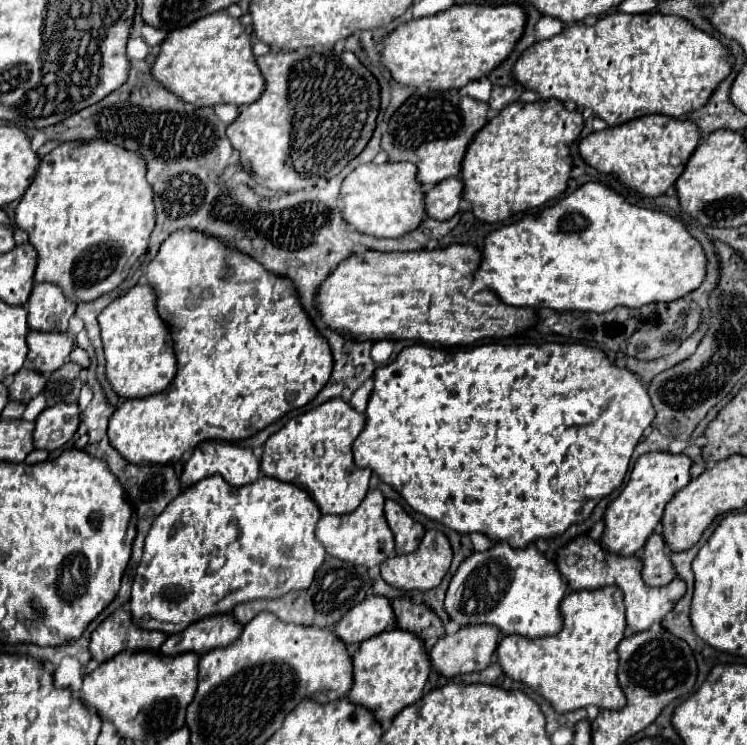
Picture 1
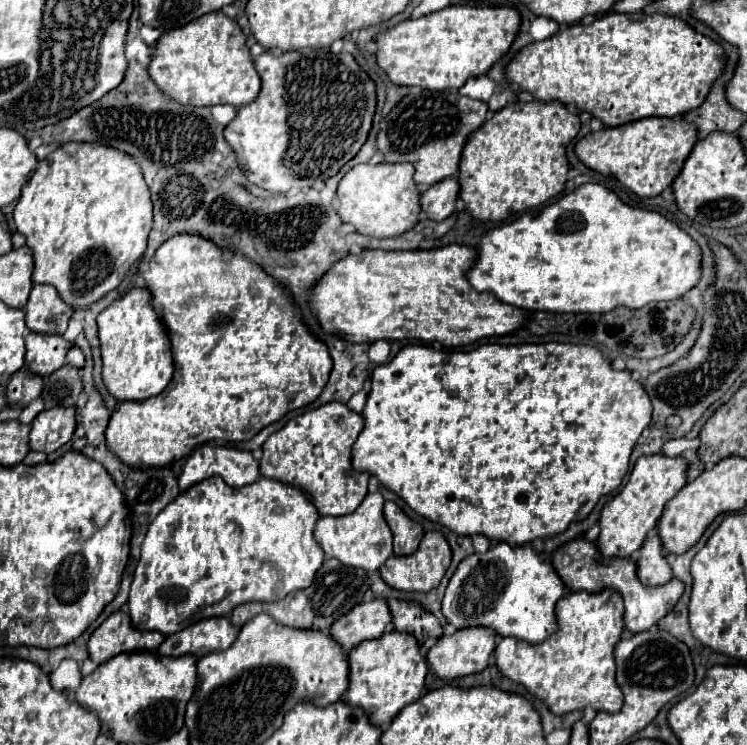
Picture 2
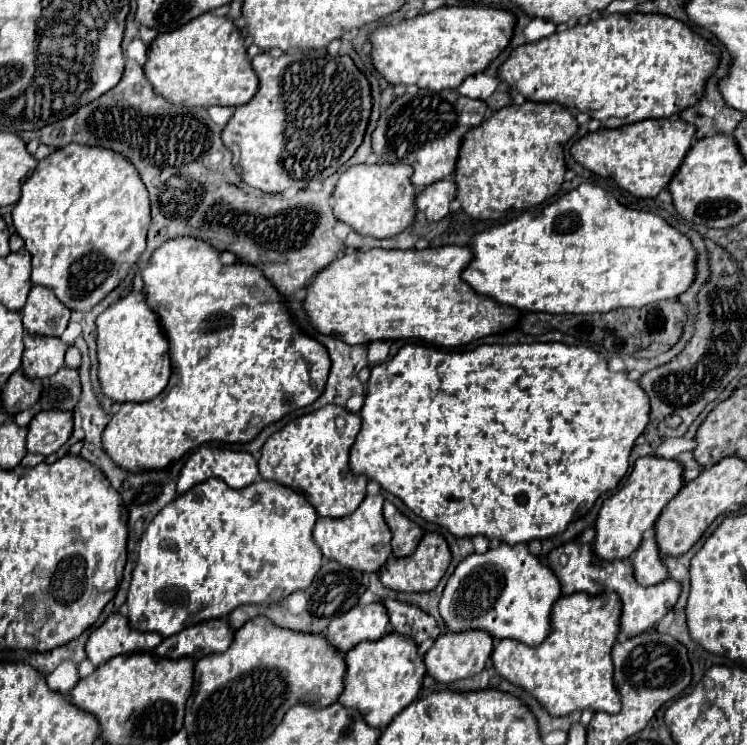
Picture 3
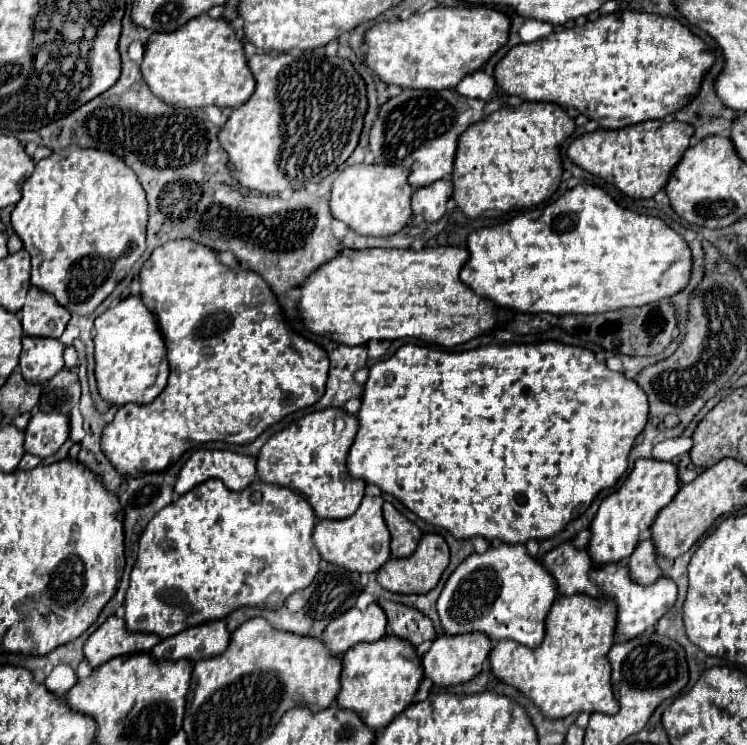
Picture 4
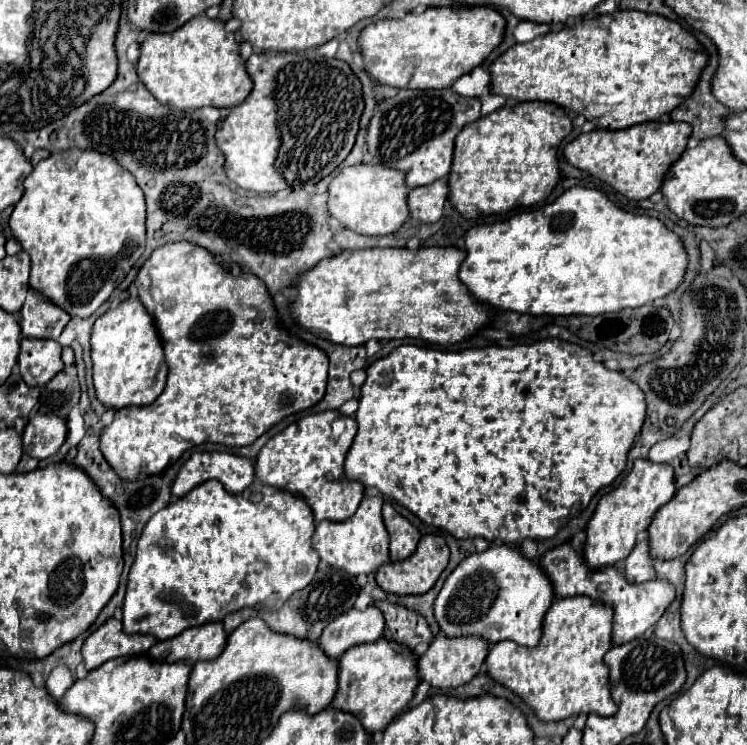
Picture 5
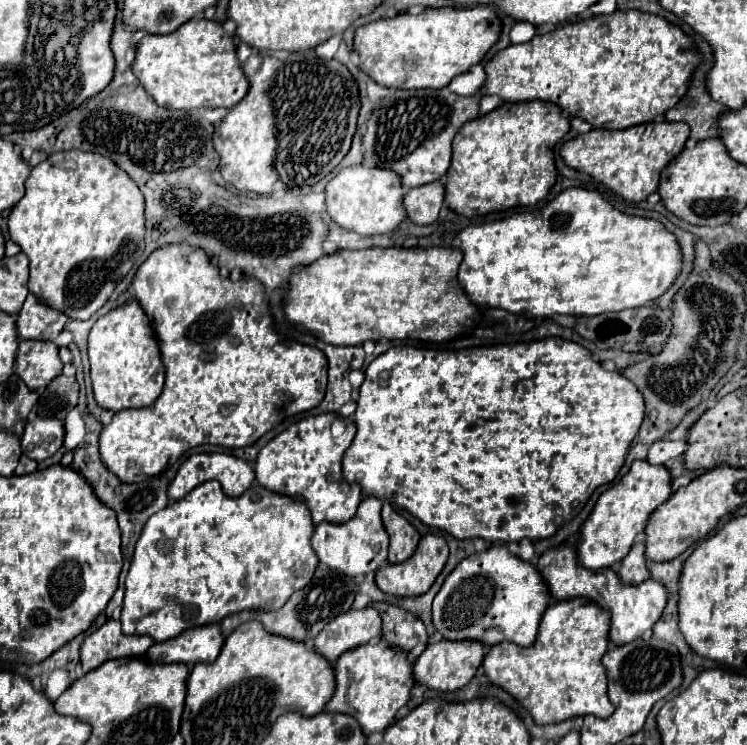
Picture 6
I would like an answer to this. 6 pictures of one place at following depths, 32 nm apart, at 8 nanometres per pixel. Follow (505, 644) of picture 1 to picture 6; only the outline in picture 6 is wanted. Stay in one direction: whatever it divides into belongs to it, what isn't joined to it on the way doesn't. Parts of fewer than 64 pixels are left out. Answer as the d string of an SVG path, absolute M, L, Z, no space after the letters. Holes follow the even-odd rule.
M588 598L558 600L546 610L534 646L520 648L512 642L504 642L488 648L484 656L484 672L496 686L510 692L524 708L528 708L538 724L562 722L572 716L588 716L588 714L608 718L616 710L608 698L608 678L606 678L606 668L602 666L602 656L606 654L610 644L608 632L610 632L608 610L600 608Z

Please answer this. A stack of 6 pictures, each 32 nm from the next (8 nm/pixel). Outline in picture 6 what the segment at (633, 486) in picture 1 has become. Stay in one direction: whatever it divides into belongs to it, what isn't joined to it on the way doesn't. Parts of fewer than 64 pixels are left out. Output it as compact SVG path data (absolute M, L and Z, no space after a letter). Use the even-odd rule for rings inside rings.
M634 460L630 472L612 488L602 492L592 514L584 522L578 542L578 558L584 568L610 568L626 558L638 532L646 528L650 514L672 496L672 476L666 466L654 466L646 460Z

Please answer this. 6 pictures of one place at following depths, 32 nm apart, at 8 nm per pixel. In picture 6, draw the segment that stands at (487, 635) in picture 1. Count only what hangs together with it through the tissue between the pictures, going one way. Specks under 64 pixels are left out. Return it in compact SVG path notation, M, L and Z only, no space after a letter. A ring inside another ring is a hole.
M438 640L434 644L428 644L428 648L416 660L414 676L418 684L426 684L432 690L458 690L472 680L476 670L482 666L482 658L484 644L480 644L478 640Z

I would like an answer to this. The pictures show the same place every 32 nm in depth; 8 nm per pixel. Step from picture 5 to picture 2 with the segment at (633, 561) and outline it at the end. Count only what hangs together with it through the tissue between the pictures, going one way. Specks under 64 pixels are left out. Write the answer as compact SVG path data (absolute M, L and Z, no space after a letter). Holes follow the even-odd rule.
M652 532L640 548L638 578L644 586L662 586L672 580L672 568L666 562L666 554L656 532Z

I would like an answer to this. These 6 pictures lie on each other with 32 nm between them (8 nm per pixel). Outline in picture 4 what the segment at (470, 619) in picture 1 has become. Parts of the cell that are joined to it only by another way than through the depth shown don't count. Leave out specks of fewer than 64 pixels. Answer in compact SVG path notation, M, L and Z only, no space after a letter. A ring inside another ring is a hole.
M524 544L490 546L484 554L470 554L450 574L440 598L438 614L448 634L484 632L492 640L516 640L536 648L546 634L546 616L558 598L558 584L546 566L532 558Z

